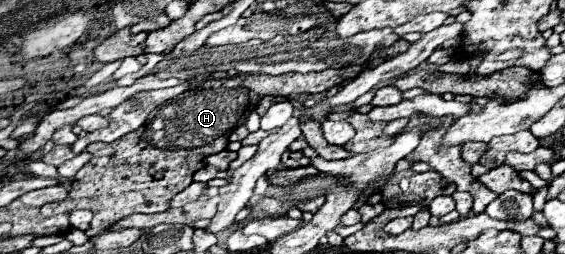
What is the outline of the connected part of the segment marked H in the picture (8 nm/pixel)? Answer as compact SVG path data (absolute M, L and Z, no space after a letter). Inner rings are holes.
M368 63L351 65L341 69L326 69L309 74L283 74L283 76L233 76L223 80L209 80L201 88L191 88L173 102L163 104L157 112L151 112L149 120L137 128L137 132L125 134L123 138L105 144L93 142L87 146L91 152L91 162L81 168L75 176L69 196L61 202L45 204L40 208L43 217L50 217L77 208L93 212L87 236L105 232L117 220L133 212L163 212L169 208L169 200L191 184L191 176L203 168L203 160L211 154L223 150L229 144L229 134L241 126L259 100L267 94L271 96L297 96L297 94L319 94L333 86L339 86L348 78L357 77ZM157 172L163 172L157 178Z

